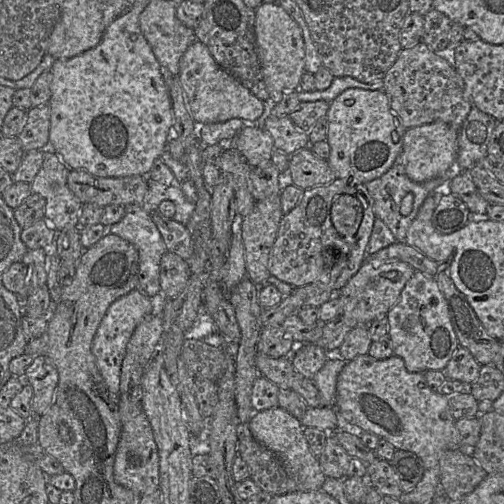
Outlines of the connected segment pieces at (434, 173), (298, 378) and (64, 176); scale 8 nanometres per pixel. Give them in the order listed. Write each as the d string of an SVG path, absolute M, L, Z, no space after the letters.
M443 121L407 129L402 140L402 158L407 176L421 183L449 174L456 166L459 131Z
M256 353L255 365L259 375L276 384L280 389L291 389L297 392L308 407L321 407L321 394L312 379L300 374L293 366L289 357L270 358Z
M52 150L44 152L42 167L31 183L32 193L45 200L45 220L57 231L79 228L83 203L68 187L71 169Z

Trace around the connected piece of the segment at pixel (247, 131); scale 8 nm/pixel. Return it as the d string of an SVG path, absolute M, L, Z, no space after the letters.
M258 126L244 127L234 139L234 148L252 168L272 163L275 150L271 135Z

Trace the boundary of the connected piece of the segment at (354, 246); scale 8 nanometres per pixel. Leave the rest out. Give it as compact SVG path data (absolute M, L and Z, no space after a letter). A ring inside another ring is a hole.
M337 178L327 185L304 190L298 205L281 219L269 258L270 275L290 284L293 288L320 282L330 287L333 291L340 291L366 261L366 247L370 240L375 218L374 200L364 184L350 185L347 180ZM343 194L355 196L363 208L361 224L353 237L341 236L331 221L330 211L332 203L335 198Z

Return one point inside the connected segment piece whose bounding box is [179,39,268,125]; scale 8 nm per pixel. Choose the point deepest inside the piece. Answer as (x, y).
(214, 96)

